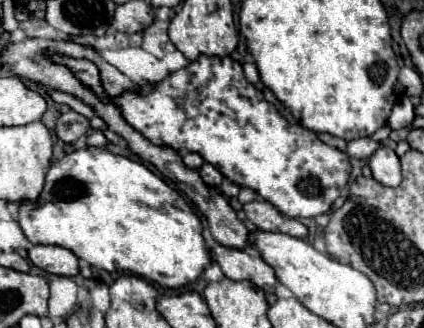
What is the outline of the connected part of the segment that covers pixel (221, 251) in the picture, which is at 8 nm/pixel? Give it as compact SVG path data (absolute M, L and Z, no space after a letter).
M215 244L213 248L209 248L209 254L211 254L211 260L217 262L223 274L231 280L251 280L267 294L273 290L277 282L273 268L267 266L259 256L251 256L245 250Z

